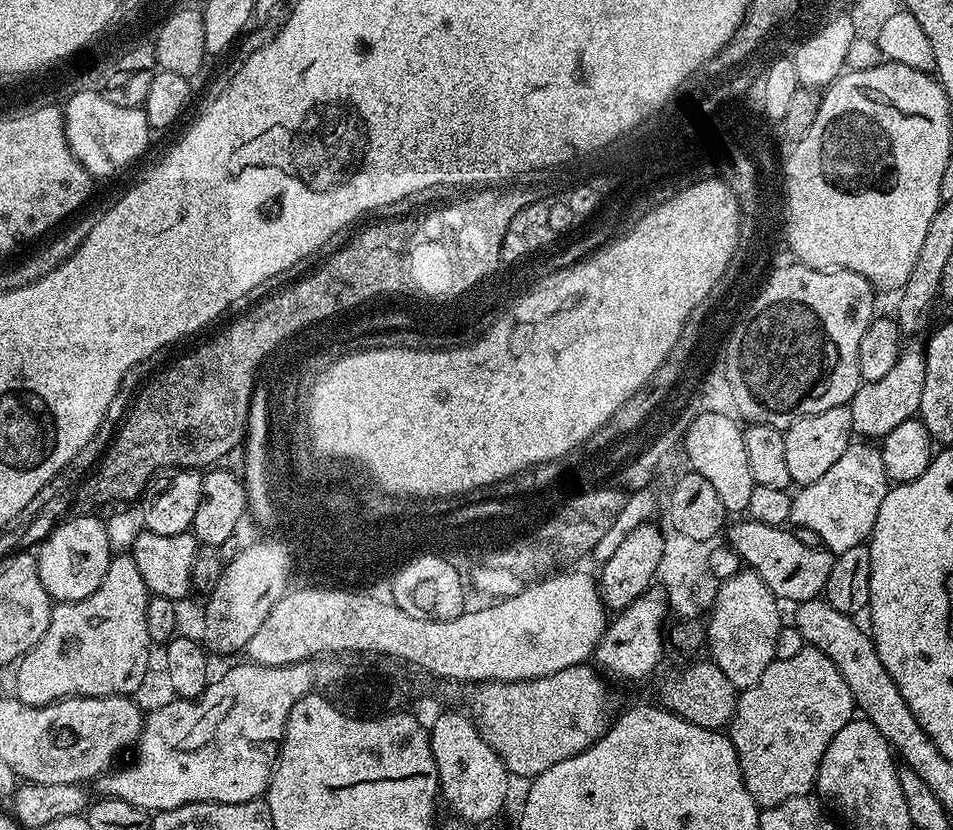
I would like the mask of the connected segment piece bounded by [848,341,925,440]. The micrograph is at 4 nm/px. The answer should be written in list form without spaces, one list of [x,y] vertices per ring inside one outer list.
[[[920,341],[912,342],[901,351],[898,361],[895,362],[893,369],[880,378],[877,382],[865,381],[861,383],[859,390],[854,394],[848,407],[851,410],[852,431],[855,435],[868,440],[880,440],[894,430],[896,426],[900,426],[902,422],[913,419],[920,410],[922,392],[925,389],[925,356],[923,352],[923,343]]]

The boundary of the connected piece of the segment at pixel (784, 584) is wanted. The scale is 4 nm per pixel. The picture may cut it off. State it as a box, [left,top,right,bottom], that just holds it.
[727,518,833,602]

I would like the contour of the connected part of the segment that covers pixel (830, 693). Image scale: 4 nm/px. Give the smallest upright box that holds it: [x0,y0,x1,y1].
[730,646,856,810]

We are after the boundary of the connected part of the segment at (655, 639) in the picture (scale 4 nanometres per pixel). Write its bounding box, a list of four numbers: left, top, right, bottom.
[594,586,670,680]

